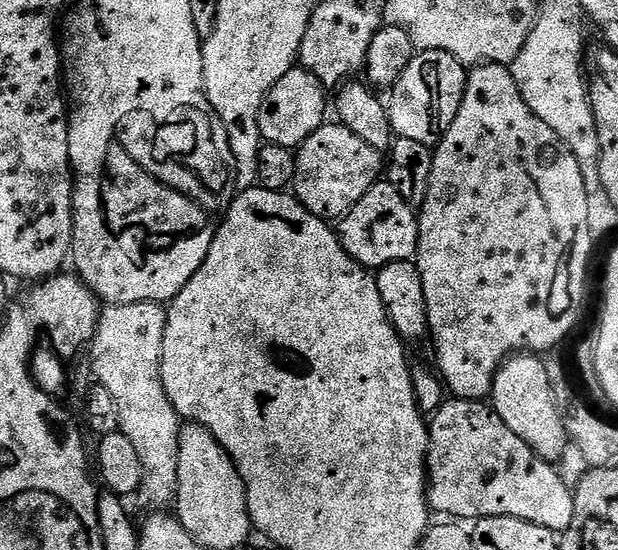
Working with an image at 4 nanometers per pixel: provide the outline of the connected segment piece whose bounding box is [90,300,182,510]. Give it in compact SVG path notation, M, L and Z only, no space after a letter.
M150 300L133 304L112 302L101 307L96 333L90 341L95 383L102 385L110 398L114 398L120 423L118 430L130 438L142 461L138 500L149 504L152 510L167 509L176 499L178 486L178 438L182 418L174 410L170 398L166 398L160 373L162 334L167 321L165 305L153 304Z

